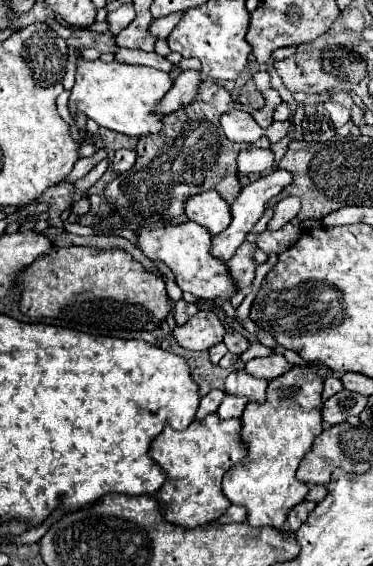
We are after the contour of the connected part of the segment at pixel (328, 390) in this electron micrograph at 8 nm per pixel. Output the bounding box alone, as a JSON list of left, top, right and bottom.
[323,376,343,398]

